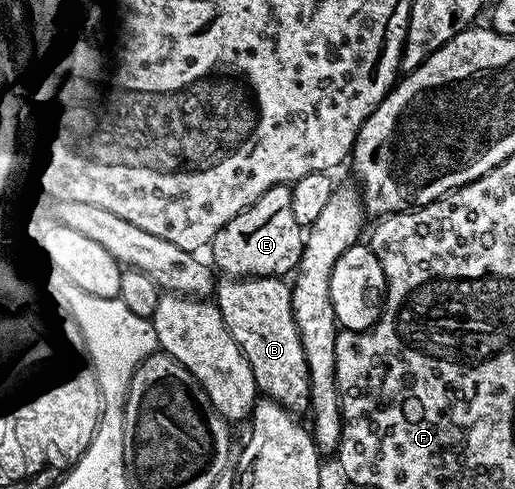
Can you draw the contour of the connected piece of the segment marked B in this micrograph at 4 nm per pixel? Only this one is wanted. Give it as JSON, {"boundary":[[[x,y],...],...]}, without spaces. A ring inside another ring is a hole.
{"boundary":[[[278,277],[228,279],[225,282],[217,290],[216,301],[234,343],[238,343],[242,355],[246,355],[250,363],[250,371],[254,371],[257,390],[265,398],[279,403],[287,413],[307,414],[312,407],[310,371],[296,322],[292,285]]]}

